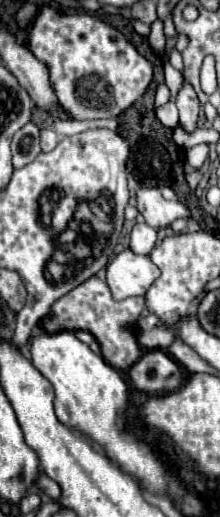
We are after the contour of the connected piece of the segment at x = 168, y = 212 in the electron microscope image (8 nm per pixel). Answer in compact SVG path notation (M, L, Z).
M139 187L137 191L137 209L143 215L145 223L155 229L171 225L175 219L191 219L191 211L181 201L163 199L159 189Z

